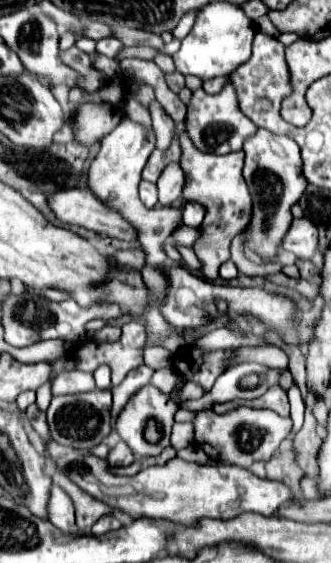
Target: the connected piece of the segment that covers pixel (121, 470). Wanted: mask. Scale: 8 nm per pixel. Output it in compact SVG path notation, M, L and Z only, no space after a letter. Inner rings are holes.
M139 459L135 463L131 463L129 467L111 467L109 471L113 471L115 475L135 475L137 471L141 471L141 469L149 467L149 465L153 465L153 459Z

